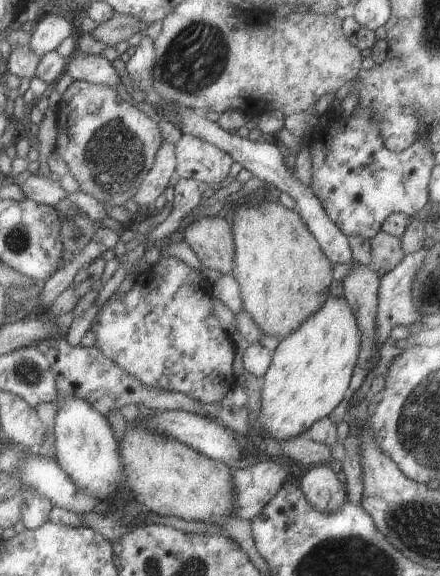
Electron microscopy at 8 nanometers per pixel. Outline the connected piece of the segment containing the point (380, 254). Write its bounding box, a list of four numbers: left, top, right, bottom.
[369,231,405,276]

